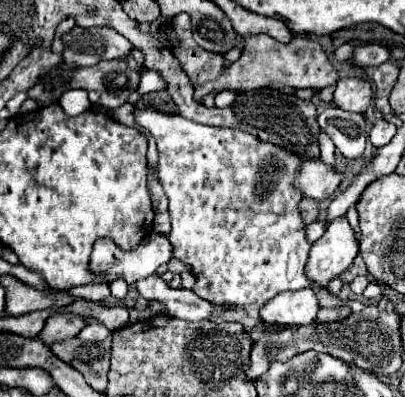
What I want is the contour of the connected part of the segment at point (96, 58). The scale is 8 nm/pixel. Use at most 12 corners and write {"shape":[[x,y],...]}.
{"shape":[[111,28],[61,36],[63,62],[89,68],[127,58],[133,44]]}

